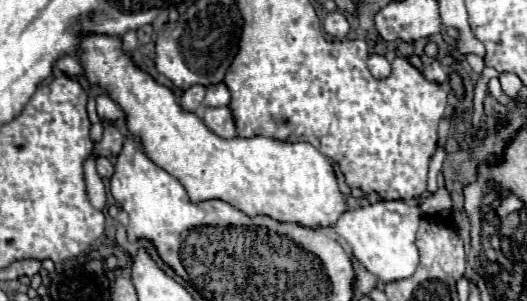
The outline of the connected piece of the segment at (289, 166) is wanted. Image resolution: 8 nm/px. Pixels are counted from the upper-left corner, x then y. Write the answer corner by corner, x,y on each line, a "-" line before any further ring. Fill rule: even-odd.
90,33
80,39
80,65
90,83
102,87
126,113
128,131
140,139
144,153
172,177
176,177
190,195
190,201
200,203
206,199
222,199
246,215
270,215
276,221
294,221
304,227
322,227
334,225
338,217
346,211
344,197
338,189
332,163
310,143
288,143
270,137
252,137
252,139
222,139
212,133
202,117
196,113
184,111
176,95
156,83
150,73
142,71
130,53
122,51
122,39
110,35

